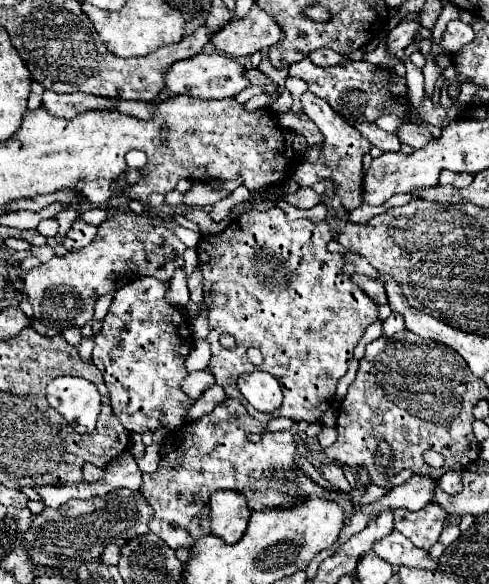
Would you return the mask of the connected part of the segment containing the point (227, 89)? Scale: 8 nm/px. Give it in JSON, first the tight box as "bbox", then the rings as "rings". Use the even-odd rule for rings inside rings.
{"bbox":[164,55,248,99],"rings":[[[194,55],[192,59],[176,61],[166,73],[164,73],[164,85],[174,95],[190,95],[198,99],[226,99],[238,95],[242,89],[248,87],[248,79],[244,77],[244,67],[226,55]]]}

